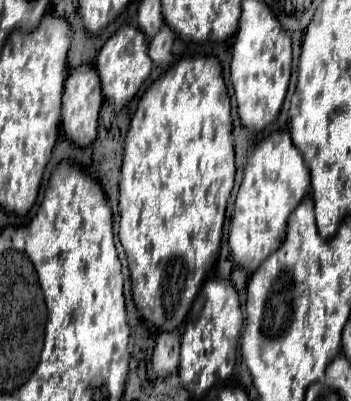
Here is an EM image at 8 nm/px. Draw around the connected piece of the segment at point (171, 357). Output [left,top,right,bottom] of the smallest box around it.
[152,330,180,376]

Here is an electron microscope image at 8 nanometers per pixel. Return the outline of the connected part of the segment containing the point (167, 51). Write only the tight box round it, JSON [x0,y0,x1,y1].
[150,26,176,66]

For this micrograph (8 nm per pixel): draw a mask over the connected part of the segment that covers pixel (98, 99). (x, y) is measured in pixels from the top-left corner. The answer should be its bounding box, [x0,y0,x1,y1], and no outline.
[62,64,104,146]

